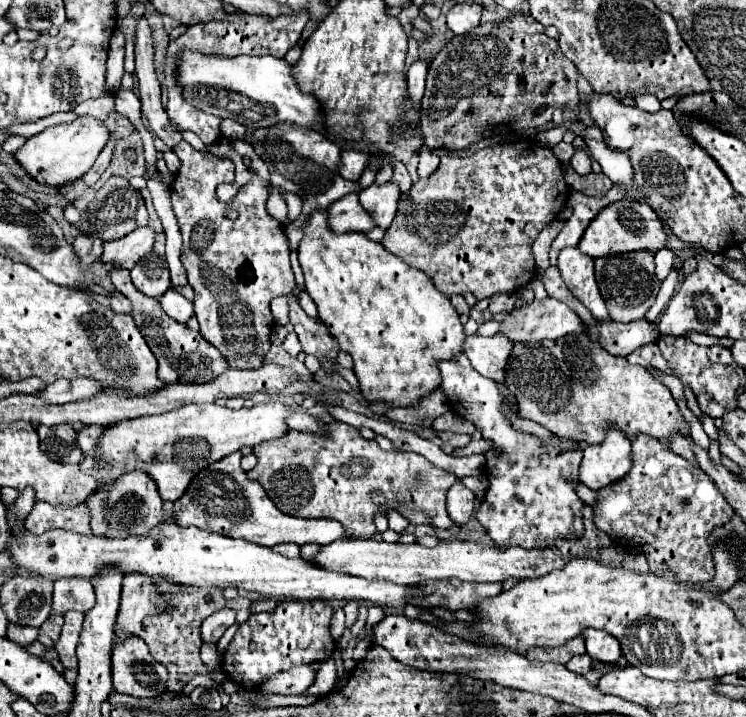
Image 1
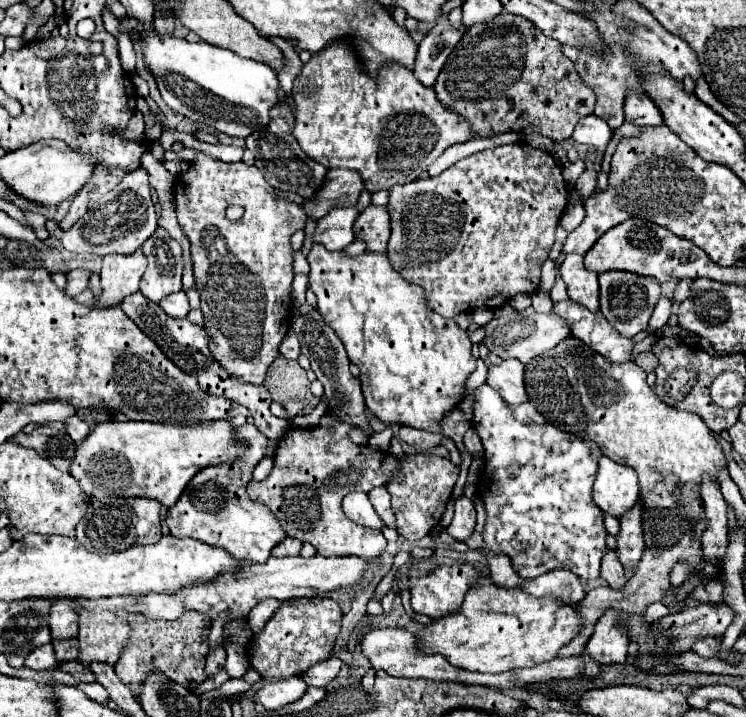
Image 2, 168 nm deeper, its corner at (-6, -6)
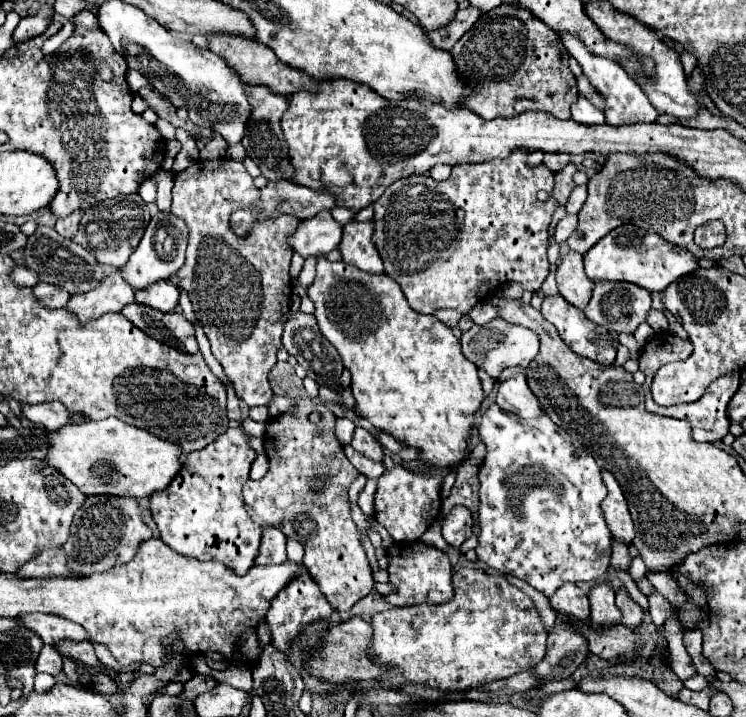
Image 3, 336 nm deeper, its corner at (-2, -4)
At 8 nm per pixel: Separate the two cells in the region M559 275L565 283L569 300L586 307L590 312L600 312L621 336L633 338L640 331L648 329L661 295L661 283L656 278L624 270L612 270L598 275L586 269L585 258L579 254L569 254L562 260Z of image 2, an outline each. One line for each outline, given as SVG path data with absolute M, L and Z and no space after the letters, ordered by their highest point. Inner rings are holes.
M567 255L559 265L559 275L565 283L569 300L590 312L600 312L599 275L586 269L583 256Z
M612 270L599 274L600 313L614 326L621 336L633 338L648 329L653 310L661 295L661 283L651 276L634 272Z

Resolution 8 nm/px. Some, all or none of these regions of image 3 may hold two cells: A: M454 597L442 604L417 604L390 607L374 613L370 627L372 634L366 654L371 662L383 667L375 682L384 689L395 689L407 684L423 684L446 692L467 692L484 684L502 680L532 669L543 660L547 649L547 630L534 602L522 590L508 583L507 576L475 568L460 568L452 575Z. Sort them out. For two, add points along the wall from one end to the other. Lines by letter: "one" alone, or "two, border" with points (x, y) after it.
A: one

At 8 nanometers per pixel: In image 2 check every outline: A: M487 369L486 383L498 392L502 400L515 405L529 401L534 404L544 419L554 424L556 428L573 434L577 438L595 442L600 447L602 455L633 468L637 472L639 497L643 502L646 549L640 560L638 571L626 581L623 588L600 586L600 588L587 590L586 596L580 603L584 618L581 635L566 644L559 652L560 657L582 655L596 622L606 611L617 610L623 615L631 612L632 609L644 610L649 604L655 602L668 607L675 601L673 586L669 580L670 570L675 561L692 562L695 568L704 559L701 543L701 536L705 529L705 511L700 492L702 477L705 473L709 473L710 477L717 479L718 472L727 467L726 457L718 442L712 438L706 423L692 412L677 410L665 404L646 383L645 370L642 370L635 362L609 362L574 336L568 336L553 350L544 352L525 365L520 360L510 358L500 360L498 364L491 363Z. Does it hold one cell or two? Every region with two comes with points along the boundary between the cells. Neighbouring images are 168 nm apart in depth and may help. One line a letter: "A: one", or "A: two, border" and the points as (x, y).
A: two, border (525, 365), (523, 383), (525, 394), (529, 400)

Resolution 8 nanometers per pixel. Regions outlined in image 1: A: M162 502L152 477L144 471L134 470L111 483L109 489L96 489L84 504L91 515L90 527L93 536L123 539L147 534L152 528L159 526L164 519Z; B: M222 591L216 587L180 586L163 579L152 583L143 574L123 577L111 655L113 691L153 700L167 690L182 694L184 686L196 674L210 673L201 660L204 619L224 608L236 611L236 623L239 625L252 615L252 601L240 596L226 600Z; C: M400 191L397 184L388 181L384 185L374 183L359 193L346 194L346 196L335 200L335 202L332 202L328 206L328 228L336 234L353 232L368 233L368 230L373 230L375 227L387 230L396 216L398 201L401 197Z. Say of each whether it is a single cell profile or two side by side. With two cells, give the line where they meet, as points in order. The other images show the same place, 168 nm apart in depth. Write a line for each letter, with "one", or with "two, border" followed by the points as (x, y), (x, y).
A: one
B: two, border (115, 644), (130, 635), (139, 637), (149, 653), (165, 667), (168, 674), (167, 689)
C: two, border (359, 193), (359, 203), (370, 215), (375, 226)

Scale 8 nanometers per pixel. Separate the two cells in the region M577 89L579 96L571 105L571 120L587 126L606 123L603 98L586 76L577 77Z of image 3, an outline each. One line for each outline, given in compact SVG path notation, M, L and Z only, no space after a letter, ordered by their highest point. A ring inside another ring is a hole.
M580 75L577 77L577 89L579 95L585 95L585 98L589 98L590 102L593 102L597 108L604 110L604 101L602 96L600 96L600 94L598 94L598 92L592 88L590 82L588 82L586 79L586 76Z
M579 95L571 105L571 120L587 126L606 123L604 111L585 98L585 95Z

